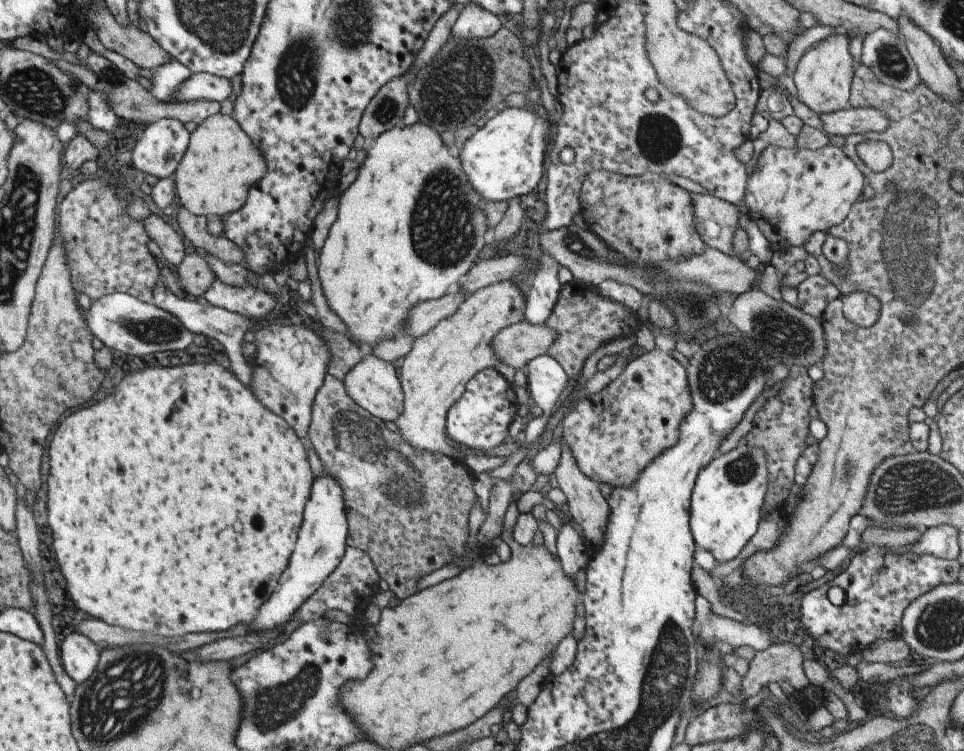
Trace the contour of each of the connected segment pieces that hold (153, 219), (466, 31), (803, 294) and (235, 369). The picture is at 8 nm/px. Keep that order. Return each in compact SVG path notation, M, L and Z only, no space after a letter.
M152 210L151 214L144 218L143 228L145 228L145 234L157 244L161 251L161 258L165 258L169 266L174 269L181 264L185 256L183 238L173 230L170 224L164 222Z
M469 1L458 11L457 18L451 27L450 36L462 40L487 38L487 36L493 36L502 23L502 20L499 20L495 14L491 14L485 8Z
M820 273L806 277L796 288L797 308L809 316L819 318L821 318L828 303L841 294L841 290L835 288L831 282L827 282L827 278Z
M161 277L157 278L157 282L155 282L155 286L153 286L151 292L153 292L151 303L157 306L157 308L169 312L169 314L173 314L187 330L193 334L203 334L204 336L209 336L209 338L215 338L219 344L223 344L223 348L225 348L229 360L228 370L233 372L233 376L235 376L241 384L249 386L249 382L251 382L251 368L253 368L253 366L246 362L245 358L241 355L240 344L243 341L243 334L259 320L245 318L245 316L241 316L241 314L229 312L221 307L214 307L209 304L202 306L196 301L177 298L173 292L169 292L169 290L165 288Z

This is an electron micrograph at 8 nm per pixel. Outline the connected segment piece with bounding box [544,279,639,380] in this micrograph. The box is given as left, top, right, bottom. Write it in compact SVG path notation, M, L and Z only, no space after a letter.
M573 279L561 285L557 302L544 324L557 334L555 342L547 348L546 354L557 361L568 380L575 380L592 352L613 338L634 334L639 322L633 312L627 310L625 306L599 296L595 287Z

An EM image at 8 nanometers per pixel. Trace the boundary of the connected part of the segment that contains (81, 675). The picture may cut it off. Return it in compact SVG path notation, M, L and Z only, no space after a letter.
M79 632L66 635L58 645L63 670L74 683L82 683L91 676L99 660L99 648Z

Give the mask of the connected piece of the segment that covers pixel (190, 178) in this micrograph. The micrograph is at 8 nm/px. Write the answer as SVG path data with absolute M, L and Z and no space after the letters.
M217 113L189 133L187 148L172 172L176 205L185 207L195 216L223 217L245 204L247 190L259 182L265 172L267 164L249 136L231 115Z

